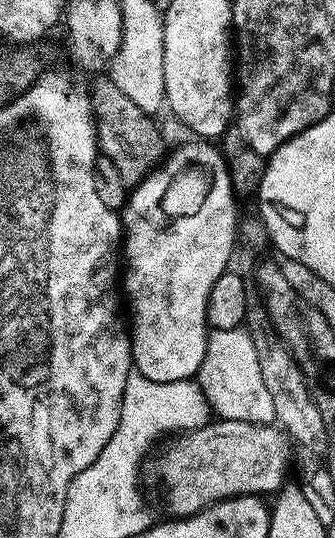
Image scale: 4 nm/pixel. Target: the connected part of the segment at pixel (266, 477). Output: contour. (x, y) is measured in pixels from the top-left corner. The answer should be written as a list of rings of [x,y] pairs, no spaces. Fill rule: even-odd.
[[[218,419],[167,443],[154,463],[154,471],[162,482],[162,499],[174,517],[195,515],[221,499],[237,495],[266,497],[281,491],[287,482],[292,443],[277,425]]]

